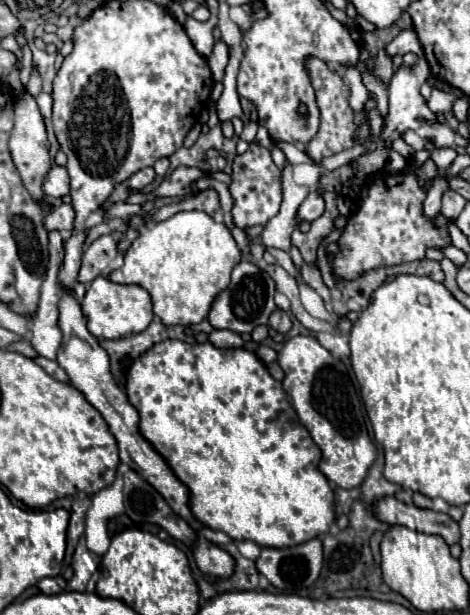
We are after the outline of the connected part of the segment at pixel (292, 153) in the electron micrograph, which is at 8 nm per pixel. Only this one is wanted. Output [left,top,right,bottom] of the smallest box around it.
[276,142,314,165]

